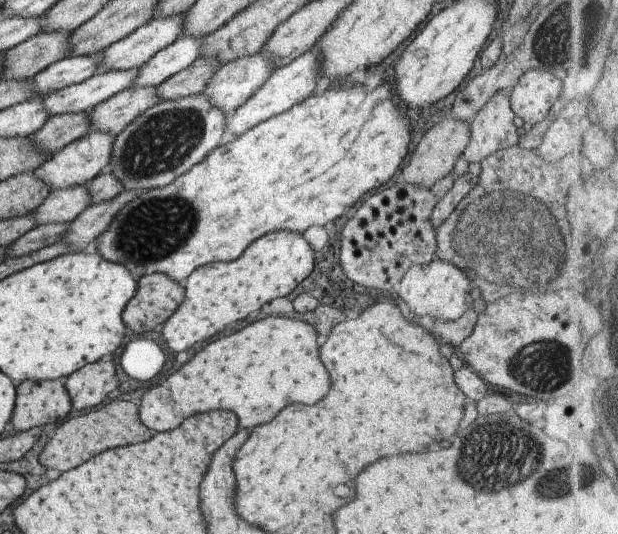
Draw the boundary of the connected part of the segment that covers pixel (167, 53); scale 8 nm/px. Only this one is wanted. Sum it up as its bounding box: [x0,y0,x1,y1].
[131,37,203,88]

